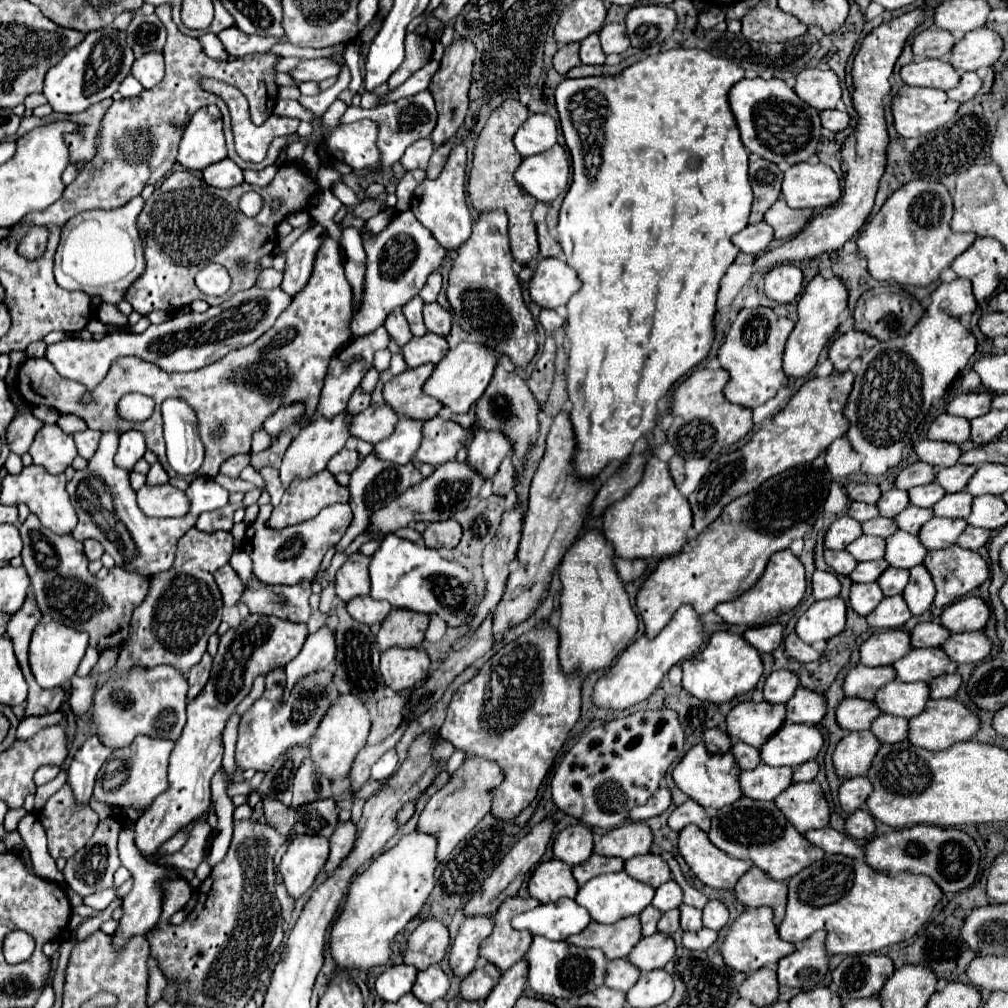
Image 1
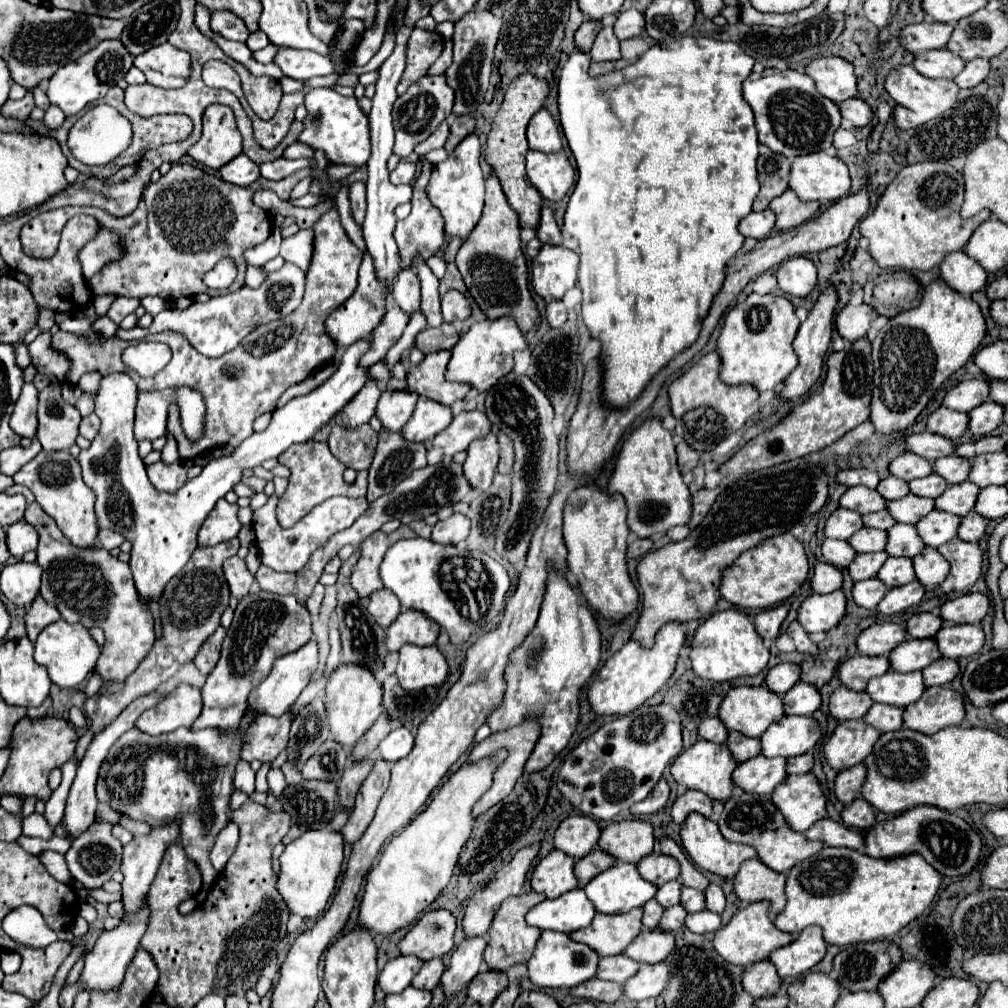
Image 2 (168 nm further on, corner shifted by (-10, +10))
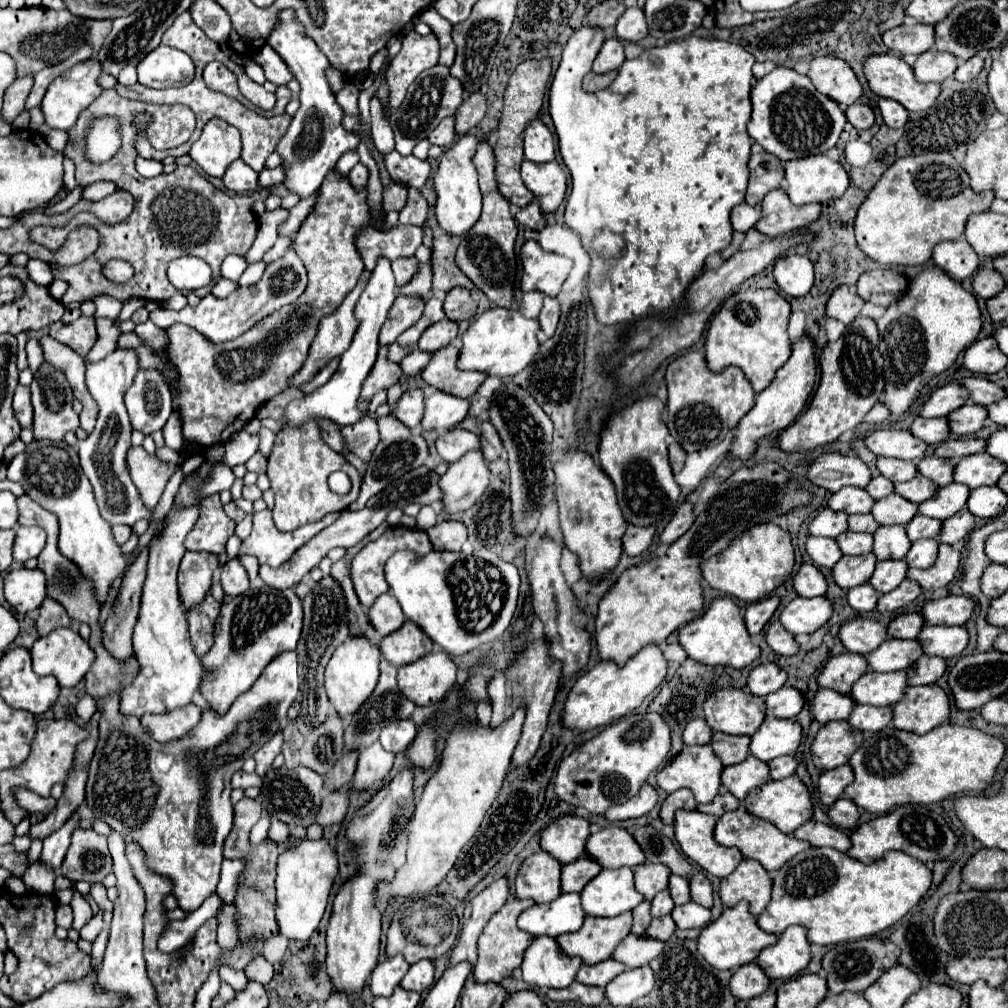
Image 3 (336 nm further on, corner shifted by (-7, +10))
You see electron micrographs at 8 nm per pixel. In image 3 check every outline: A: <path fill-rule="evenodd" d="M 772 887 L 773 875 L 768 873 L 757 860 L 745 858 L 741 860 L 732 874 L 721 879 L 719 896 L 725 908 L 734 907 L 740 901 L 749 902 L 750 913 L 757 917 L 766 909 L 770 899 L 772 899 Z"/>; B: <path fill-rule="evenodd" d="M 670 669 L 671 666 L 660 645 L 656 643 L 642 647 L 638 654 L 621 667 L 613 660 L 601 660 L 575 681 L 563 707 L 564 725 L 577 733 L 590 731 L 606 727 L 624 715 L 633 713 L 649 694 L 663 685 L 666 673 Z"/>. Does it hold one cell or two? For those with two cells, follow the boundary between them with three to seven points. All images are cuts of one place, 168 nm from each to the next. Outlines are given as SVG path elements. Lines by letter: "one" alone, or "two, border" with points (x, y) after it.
A: one
B: one

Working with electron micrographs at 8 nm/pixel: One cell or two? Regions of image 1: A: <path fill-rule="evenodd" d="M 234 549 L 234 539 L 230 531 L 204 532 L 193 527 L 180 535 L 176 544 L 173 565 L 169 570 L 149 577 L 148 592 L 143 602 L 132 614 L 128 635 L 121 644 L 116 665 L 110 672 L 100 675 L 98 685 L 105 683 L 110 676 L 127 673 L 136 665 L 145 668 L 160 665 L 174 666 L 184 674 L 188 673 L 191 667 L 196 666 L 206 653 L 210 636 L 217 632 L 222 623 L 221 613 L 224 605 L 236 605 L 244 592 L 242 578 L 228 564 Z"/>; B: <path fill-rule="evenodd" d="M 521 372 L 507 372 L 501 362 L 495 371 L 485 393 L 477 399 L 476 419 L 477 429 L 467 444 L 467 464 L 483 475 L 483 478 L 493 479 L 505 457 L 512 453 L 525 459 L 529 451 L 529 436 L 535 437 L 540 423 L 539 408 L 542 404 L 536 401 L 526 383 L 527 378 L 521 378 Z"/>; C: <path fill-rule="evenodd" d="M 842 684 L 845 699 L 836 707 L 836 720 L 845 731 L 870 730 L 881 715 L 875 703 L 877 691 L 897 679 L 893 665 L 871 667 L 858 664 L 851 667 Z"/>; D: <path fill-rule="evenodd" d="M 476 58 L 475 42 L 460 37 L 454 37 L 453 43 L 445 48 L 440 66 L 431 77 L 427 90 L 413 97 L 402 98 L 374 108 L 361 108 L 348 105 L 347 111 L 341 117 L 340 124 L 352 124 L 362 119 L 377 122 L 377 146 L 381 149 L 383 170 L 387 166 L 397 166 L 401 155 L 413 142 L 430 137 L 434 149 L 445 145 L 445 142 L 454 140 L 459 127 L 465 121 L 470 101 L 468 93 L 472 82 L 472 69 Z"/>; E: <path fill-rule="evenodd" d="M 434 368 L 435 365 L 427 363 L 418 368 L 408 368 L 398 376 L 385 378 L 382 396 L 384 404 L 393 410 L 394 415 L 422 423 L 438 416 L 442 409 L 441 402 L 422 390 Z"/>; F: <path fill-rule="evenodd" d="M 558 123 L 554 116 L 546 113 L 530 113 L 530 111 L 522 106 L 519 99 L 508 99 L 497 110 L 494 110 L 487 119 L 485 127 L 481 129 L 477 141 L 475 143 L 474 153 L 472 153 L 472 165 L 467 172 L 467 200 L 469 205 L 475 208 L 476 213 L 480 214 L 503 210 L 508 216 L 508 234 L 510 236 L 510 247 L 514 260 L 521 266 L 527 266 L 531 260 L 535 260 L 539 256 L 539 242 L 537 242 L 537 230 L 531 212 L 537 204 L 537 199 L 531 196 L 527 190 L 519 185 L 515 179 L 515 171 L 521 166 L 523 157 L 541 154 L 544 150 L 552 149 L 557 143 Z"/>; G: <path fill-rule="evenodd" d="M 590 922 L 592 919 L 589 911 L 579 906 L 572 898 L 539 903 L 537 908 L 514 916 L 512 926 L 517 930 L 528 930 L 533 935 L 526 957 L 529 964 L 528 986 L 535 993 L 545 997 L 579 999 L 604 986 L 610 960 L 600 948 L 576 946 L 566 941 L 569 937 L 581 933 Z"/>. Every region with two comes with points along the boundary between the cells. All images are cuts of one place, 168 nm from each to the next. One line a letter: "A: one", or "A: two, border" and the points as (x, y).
A: two, border (227, 564), (223, 565), (213, 574), (213, 579), (224, 604)
B: two, border (478, 428), (502, 431), (512, 442), (512, 452)
C: two, border (846, 697), (860, 697), (873, 701)
D: two, border (428, 88), (437, 113), (437, 120), (430, 132), (430, 137)
E: one
F: two, border (529, 112), (514, 132), (511, 140), (522, 157)
G: two, border (533, 935), (538, 934), (550, 940), (565, 941)

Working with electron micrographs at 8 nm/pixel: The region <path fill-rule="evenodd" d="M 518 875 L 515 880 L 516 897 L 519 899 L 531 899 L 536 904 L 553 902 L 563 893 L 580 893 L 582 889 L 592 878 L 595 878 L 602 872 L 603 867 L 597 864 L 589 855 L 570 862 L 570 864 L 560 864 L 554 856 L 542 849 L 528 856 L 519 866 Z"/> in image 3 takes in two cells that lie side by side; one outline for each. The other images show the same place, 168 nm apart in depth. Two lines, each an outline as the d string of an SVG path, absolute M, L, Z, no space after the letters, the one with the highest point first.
M544 849L535 852L532 856L528 856L519 867L515 880L515 894L517 898L531 899L536 904L543 904L553 902L560 894L563 894L561 890L561 871L563 864L560 864L560 861L556 860L554 856L548 854Z
M589 855L563 865L561 871L561 890L563 893L580 893L592 878L602 872L603 867L597 864Z

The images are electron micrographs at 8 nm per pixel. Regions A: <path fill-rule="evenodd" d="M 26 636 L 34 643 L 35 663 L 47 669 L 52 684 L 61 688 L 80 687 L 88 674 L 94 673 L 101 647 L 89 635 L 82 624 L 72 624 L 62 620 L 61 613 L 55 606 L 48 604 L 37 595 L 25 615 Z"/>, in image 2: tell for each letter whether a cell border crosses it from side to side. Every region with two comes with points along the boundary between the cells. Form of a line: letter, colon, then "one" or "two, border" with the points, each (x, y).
A: two, border (61, 619), (49, 623), (38, 634), (35, 642)

